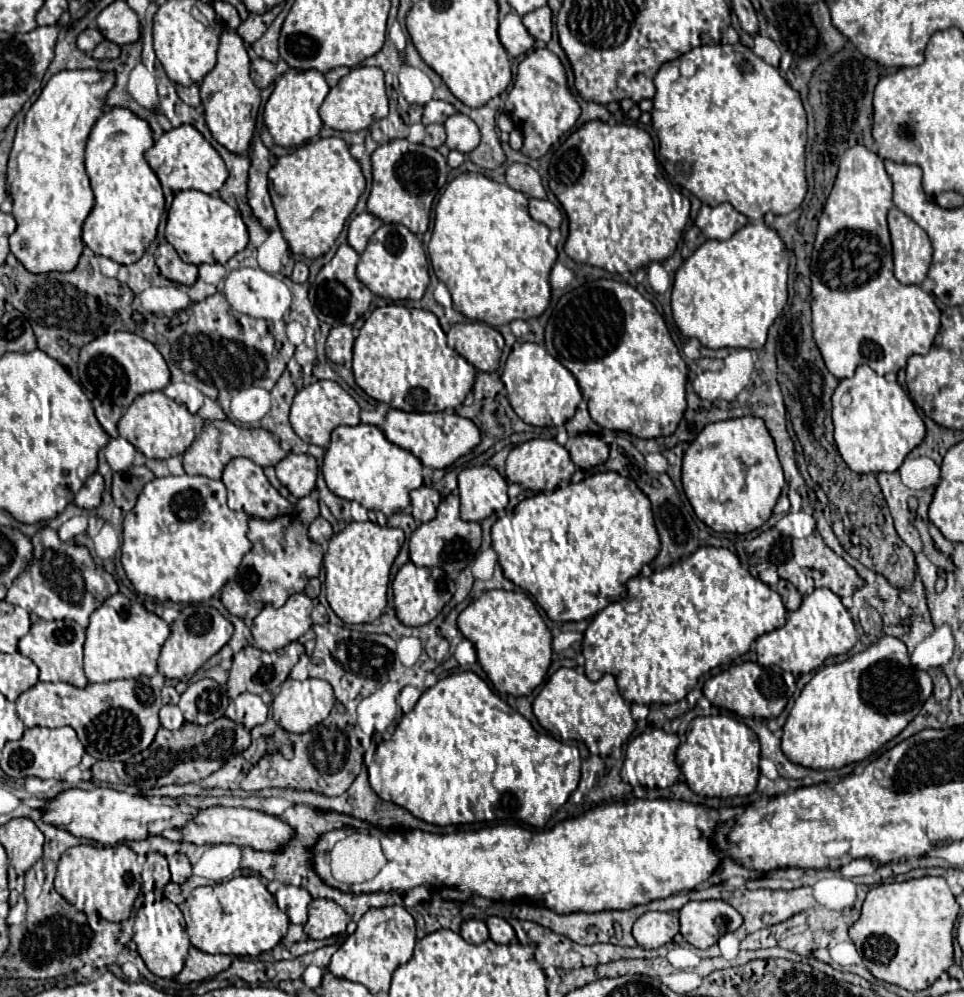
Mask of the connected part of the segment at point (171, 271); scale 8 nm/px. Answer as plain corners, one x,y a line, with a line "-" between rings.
165,241
157,247
155,251
155,263
161,271
163,277
179,283
179,285
187,285
191,287
197,279
197,267
195,265
189,265
189,263
183,263
177,255
177,251

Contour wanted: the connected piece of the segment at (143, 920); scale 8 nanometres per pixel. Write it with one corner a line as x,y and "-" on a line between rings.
167,898
155,901
151,905
143,905
135,915
133,941
137,943
137,953
145,961
147,969
157,977
175,977
183,969
191,943
189,943
185,925
181,923
183,923
183,913

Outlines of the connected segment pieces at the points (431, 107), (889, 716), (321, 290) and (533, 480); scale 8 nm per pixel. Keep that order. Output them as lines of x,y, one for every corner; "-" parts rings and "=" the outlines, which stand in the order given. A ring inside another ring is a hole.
431,99
427,105
425,105
425,111
423,111
423,119
421,123
423,125
431,125
431,123
445,123
447,117
455,115
457,109
447,103
447,101
439,101
439,99
=
885,635
863,653
857,653
839,665
827,665
813,675
795,699
783,725
781,751
795,765
805,765
809,769
841,769
849,763
863,761
909,725
909,721
921,711
931,691
933,683
927,671
915,669
909,661
907,647
899,639
=
343,245
337,249
335,257
319,271
317,275
317,293
315,293
315,315
329,323
331,327
337,325
353,325
367,309
371,303
371,291
357,279
355,267
359,263
359,255
355,253
353,247
=
531,439
525,441
517,447
511,449
507,461
505,461
505,475
511,483
523,487
523,489
531,489
531,491
543,491
545,489
555,489
561,481
569,481
571,475
575,471
575,465
567,453
565,447
561,447
557,441
553,439

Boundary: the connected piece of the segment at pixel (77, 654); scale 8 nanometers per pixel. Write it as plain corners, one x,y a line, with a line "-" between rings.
39,621
31,625
31,631
19,639
19,653
29,657
39,667
39,681
63,681
75,687
85,687
87,677
83,673
83,641
85,629
75,621

